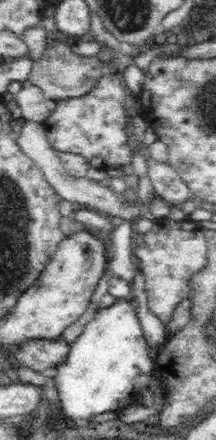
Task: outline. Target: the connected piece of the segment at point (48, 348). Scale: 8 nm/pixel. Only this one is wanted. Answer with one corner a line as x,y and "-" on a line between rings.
64,338
54,342
30,341
16,353
16,359
38,373
52,373
62,363
66,363
70,355
70,345

